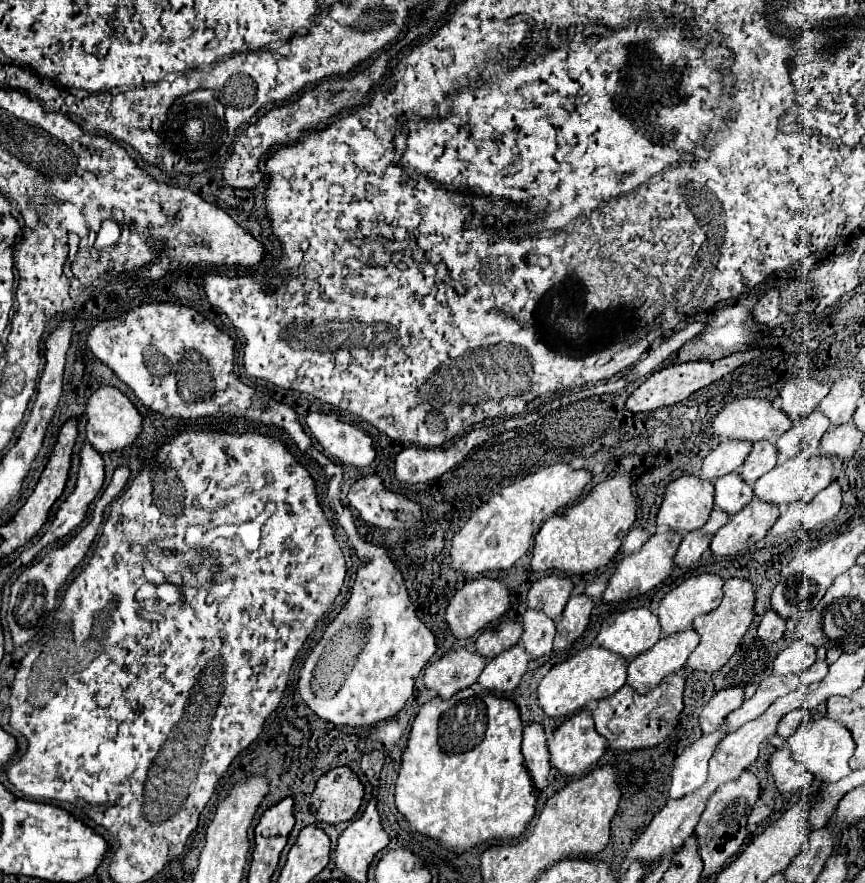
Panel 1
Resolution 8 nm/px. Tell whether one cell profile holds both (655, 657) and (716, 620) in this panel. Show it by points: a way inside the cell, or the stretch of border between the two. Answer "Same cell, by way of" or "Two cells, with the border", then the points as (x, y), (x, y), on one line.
Two cells, with the border (686, 666), (685, 663), (688, 661), (691, 653), (700, 643), (700, 635), (693, 629)

